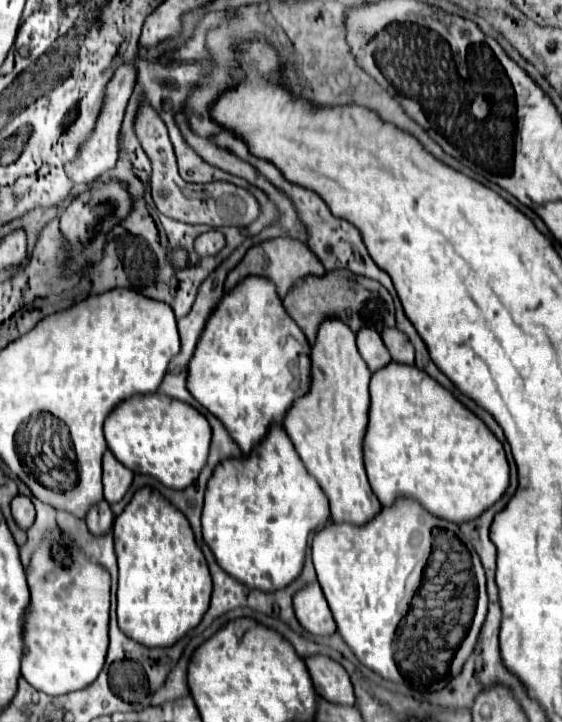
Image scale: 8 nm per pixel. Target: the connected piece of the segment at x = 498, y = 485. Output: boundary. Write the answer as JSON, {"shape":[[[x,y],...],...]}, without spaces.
{"shape":[[[390,361],[372,373],[368,419],[364,465],[382,505],[388,507],[402,495],[414,497],[436,517],[464,523],[504,495],[508,463],[502,443],[484,421],[418,367]]]}

